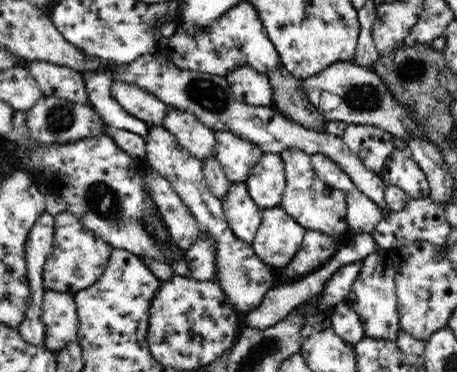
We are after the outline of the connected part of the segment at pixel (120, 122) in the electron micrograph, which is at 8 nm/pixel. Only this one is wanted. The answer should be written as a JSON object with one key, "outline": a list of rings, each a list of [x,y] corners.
{"outline":[[[113,70],[80,73],[84,79],[84,89],[88,93],[89,105],[98,113],[102,122],[108,123],[108,126],[114,130],[129,130],[143,137],[148,136],[150,124],[132,116],[114,100],[111,92],[111,86],[116,81],[113,77]]]}

